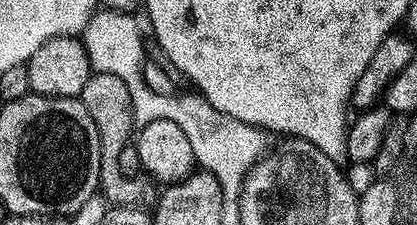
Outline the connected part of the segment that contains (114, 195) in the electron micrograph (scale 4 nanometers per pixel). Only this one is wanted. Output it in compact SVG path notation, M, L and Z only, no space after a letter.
M98 72L90 75L79 99L83 102L83 106L87 106L87 114L91 114L91 122L95 122L95 130L99 134L100 195L113 206L135 208L145 206L149 199L150 203L155 196L154 181L141 174L130 174L119 170L119 150L123 150L123 146L130 143L135 132L127 86L123 80L111 73Z

